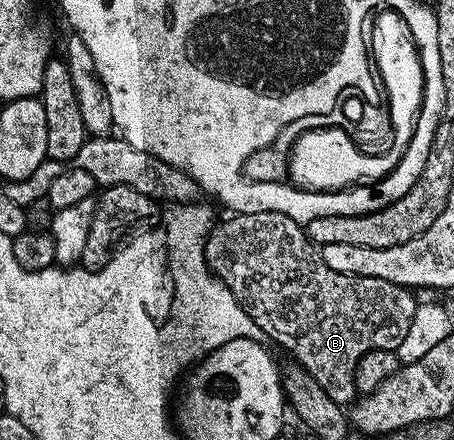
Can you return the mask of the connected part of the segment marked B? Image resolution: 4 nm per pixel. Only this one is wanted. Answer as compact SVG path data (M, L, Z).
M242 212L229 217L225 224L217 223L204 241L204 258L209 269L223 280L265 337L277 340L336 404L351 404L358 396L354 374L362 354L375 348L397 348L406 338L410 322L414 322L417 297L412 297L415 295L402 285L382 278L362 278L330 270L322 262L317 245L308 239L307 231L286 214Z

